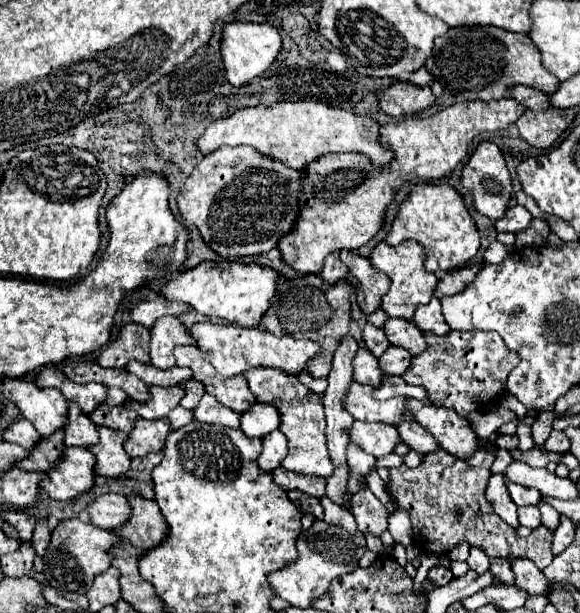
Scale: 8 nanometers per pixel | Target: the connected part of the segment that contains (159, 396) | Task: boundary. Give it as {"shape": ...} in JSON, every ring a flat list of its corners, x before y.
{"shape":[[174,385,174,387,152,387,150,389,152,397,144,403,138,403,138,401,128,401,128,405,142,417,142,419,160,419,160,417,166,417,178,403,180,399,184,397,184,389,180,385]]}

